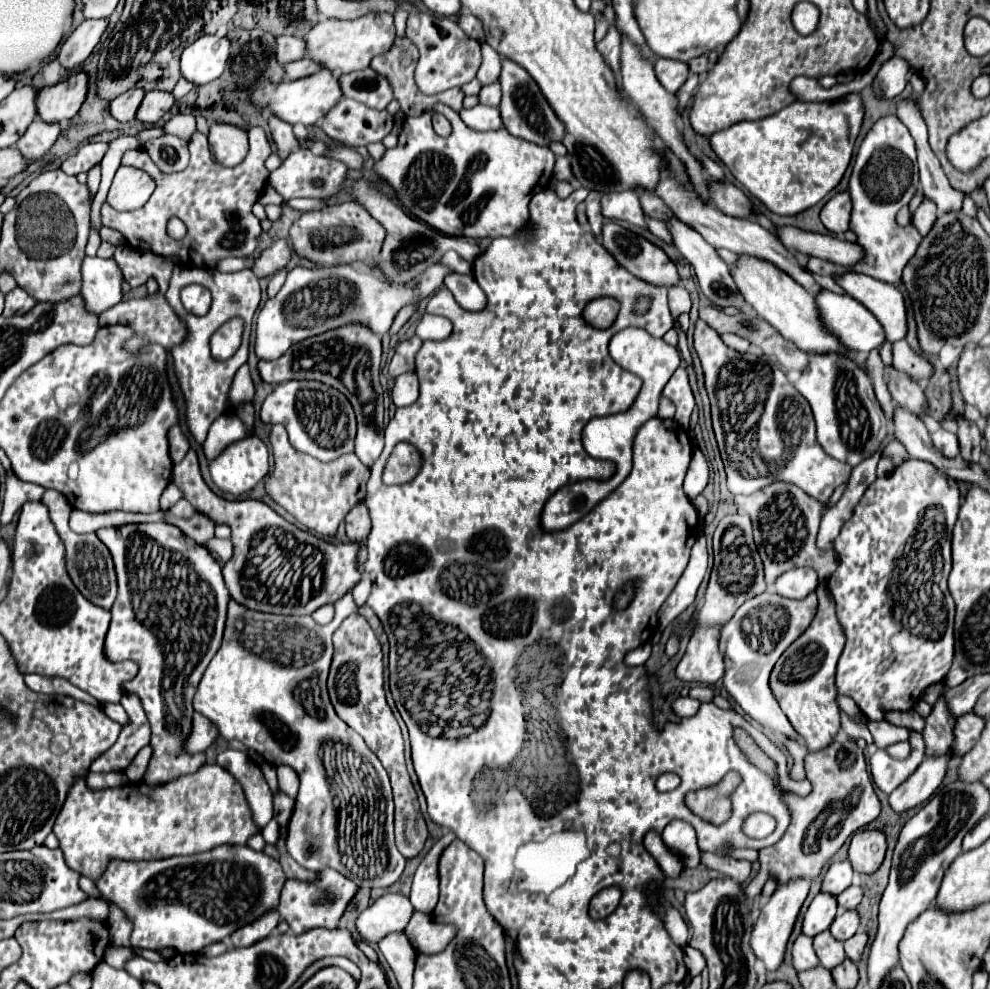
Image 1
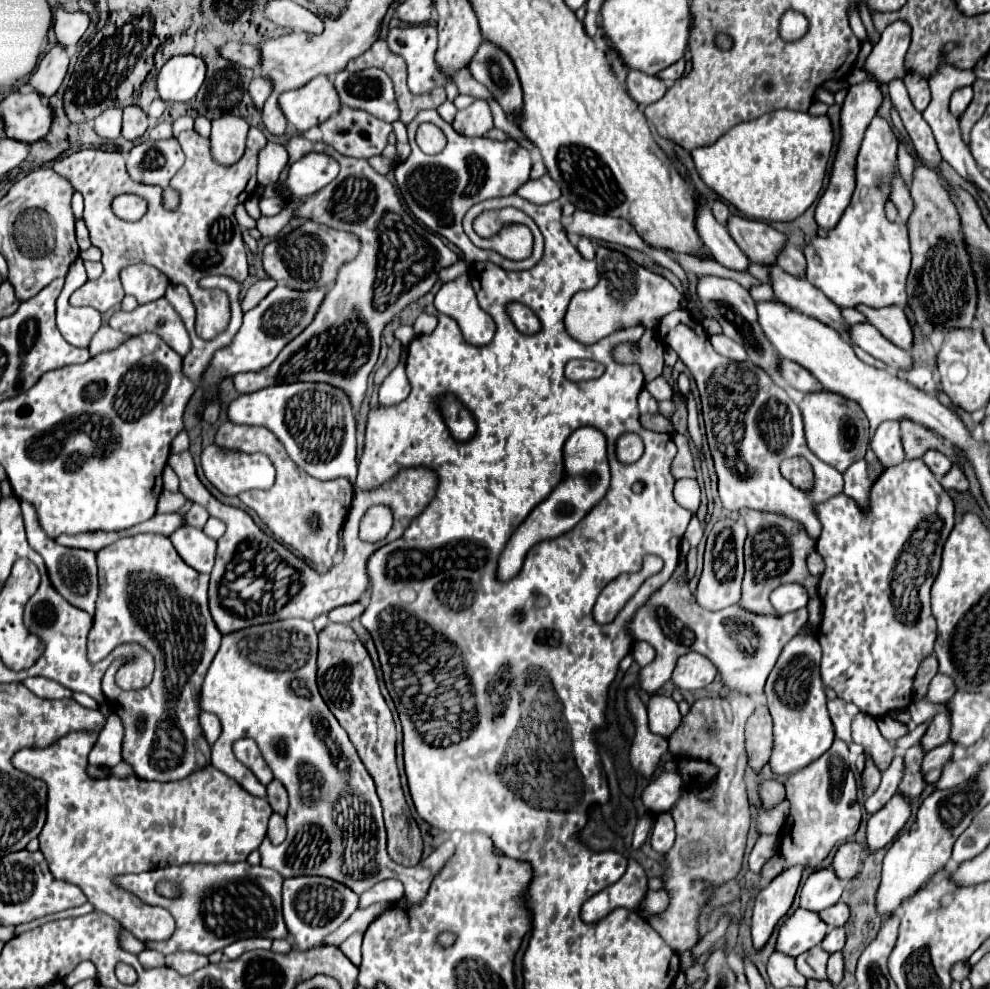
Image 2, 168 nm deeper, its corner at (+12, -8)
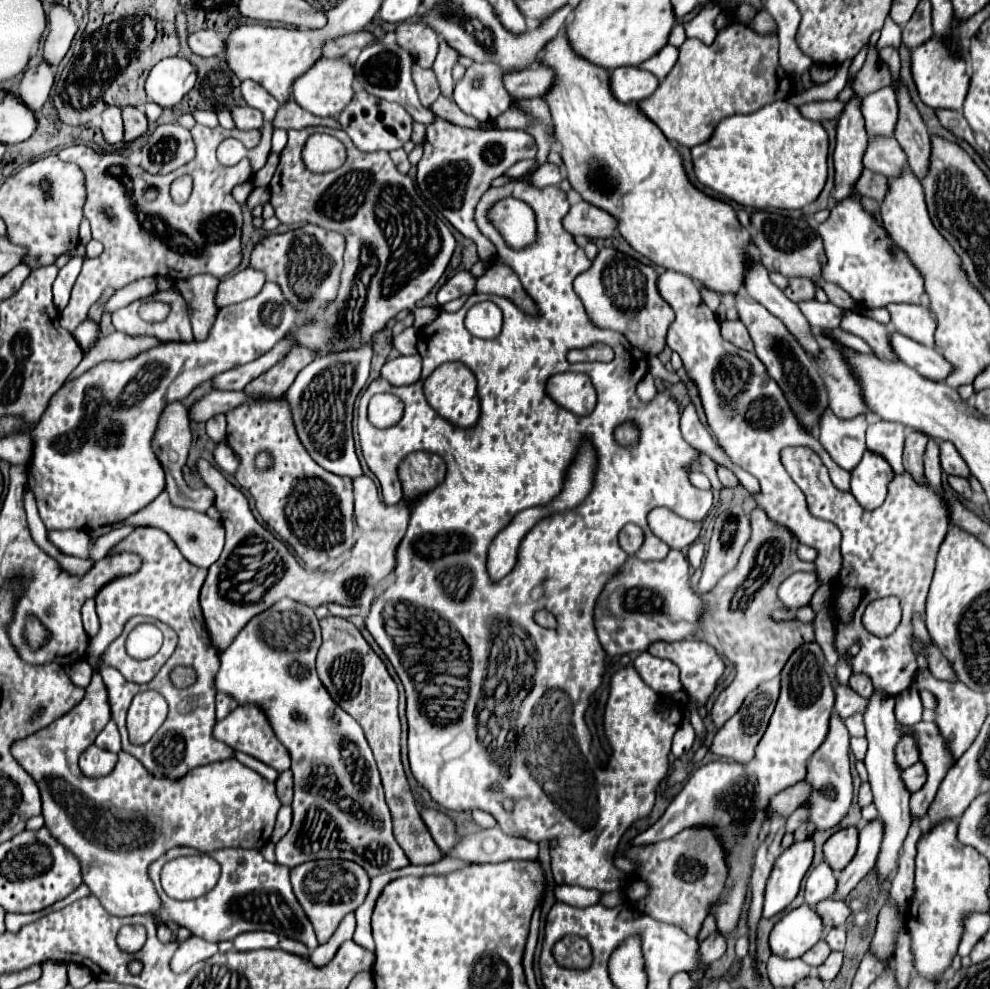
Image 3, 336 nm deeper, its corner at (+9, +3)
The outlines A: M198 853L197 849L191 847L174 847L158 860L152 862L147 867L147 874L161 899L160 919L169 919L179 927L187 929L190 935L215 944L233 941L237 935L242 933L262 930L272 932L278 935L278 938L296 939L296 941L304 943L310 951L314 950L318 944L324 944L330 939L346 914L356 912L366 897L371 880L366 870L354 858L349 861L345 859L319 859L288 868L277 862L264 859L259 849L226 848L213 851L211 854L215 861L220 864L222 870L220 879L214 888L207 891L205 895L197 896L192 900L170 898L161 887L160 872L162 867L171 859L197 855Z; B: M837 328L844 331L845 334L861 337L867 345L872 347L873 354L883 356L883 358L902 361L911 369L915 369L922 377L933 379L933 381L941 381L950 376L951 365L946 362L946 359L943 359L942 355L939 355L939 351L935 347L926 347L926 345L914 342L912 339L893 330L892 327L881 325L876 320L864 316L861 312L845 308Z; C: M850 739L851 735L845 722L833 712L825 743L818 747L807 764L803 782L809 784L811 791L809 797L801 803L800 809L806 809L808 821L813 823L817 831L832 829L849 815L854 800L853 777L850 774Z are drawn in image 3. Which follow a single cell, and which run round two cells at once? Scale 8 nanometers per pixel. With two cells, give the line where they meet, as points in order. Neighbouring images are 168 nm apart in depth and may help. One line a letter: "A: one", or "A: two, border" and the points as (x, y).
A: two, border (291, 868), (288, 875), (292, 892), (313, 928), (315, 939), (319, 943)
B: two, border (892, 329), (887, 334), (886, 341), (890, 351), (896, 358)
C: one

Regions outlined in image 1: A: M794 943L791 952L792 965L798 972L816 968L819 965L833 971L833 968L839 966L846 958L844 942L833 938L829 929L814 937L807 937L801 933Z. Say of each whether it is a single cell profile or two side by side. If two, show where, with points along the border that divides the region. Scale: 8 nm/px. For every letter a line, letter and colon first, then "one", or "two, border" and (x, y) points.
A: two, border (814, 937), (812, 946), (820, 964)

